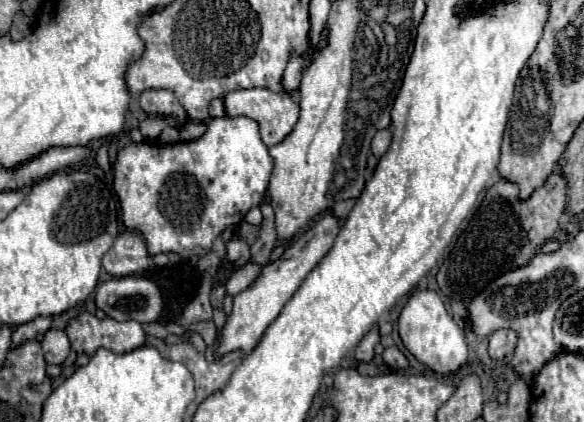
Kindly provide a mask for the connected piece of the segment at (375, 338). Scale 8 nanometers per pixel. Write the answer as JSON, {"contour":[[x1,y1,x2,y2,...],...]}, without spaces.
{"contour":[[377,326,359,342,359,346,355,348,353,356,355,360,359,362,369,362,373,358,373,346,379,342,379,332,377,332]]}

